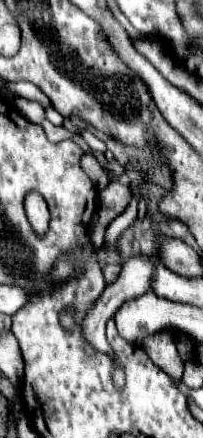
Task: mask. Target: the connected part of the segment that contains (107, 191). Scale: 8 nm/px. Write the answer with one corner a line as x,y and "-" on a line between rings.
110,182
100,194
98,194
98,208
94,214
94,224
90,230
90,236
94,240
94,244
100,248
104,246
104,232
108,228
108,224
120,216
126,210
126,204
130,202
130,192
126,190
126,184
120,182

